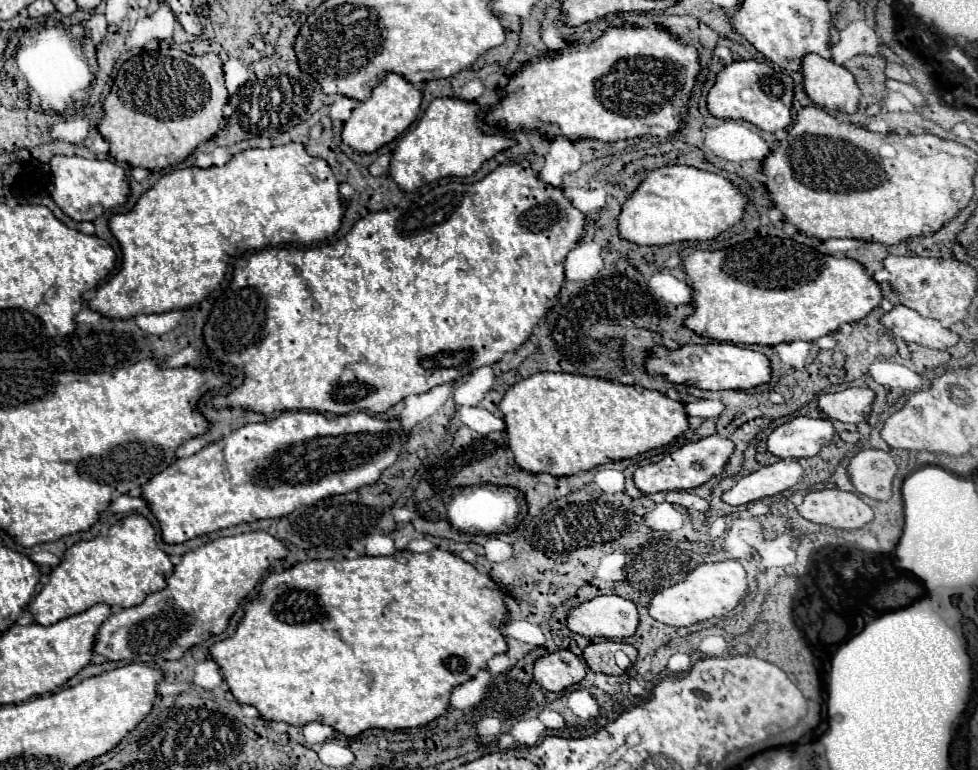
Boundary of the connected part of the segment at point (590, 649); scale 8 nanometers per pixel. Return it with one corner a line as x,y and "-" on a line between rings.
598,642
598,644
590,644
584,648
584,660
586,664
594,670
594,672
602,672
602,674
622,674
622,670
616,666
614,662
614,652
622,650
628,654
630,662
636,662
636,648
626,644
626,642

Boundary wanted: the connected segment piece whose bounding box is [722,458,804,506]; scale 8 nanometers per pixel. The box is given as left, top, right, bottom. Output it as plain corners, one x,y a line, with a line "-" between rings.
780,460
756,470
750,476
740,478
732,490
722,494
722,500
730,506
740,506
762,500
766,496
776,496
794,488
802,480
802,476
804,468
796,460

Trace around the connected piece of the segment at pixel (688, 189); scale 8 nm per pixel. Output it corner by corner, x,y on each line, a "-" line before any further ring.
664,166
652,170
634,196
626,200
618,216
618,230
622,238
640,246
660,246
684,240
704,242
736,226
744,216
744,208
746,196
722,174
692,166

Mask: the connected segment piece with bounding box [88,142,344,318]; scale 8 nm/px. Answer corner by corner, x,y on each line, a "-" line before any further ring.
290,142
284,146
274,146
274,148
248,148
244,152
238,152
232,156
232,160
224,166
212,166
212,168
182,168
176,172
170,172
166,176
162,176
158,180
158,184
154,188
150,188
148,192
144,192
136,206
126,212
126,214
116,214
110,220
110,230
116,236
116,240
122,246
122,254
124,254
124,264
122,270
106,284
102,284
96,290
96,296
88,302
88,306
96,312
100,312
102,316
108,318
134,318
138,314
158,314
158,312
172,312
172,310
182,310
188,306
194,306
198,302
202,302
210,292
214,292
220,282
226,276
226,270
232,262
232,258
250,252
250,250
264,250
264,248
272,248
272,246
282,246
282,244
312,244
324,238
330,238
342,224
342,216
344,216
344,200
340,196
340,184
334,176
334,172
330,170
328,162
316,156
310,156
306,152
306,146
300,142

